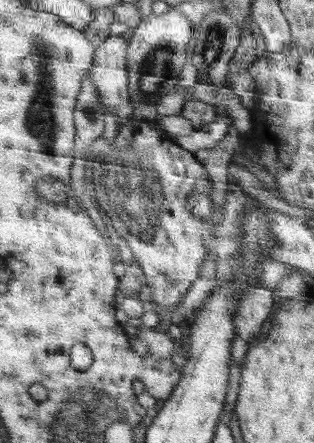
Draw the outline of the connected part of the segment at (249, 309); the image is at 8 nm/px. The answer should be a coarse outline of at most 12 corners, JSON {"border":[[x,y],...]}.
{"border":[[259,285],[243,296],[236,327],[243,340],[261,340],[277,293]]}

